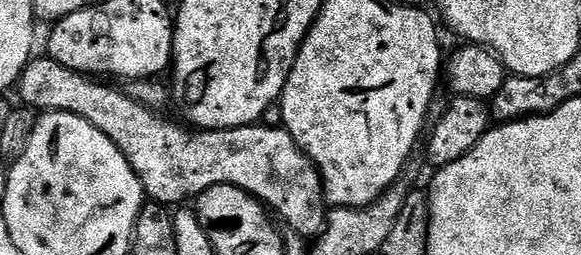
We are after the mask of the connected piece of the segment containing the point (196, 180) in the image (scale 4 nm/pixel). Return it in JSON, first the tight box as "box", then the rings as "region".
{"box":[17,57,329,237],"region":[[[49,57],[32,58],[23,75],[19,78],[17,92],[26,106],[39,113],[60,111],[61,113],[73,113],[89,125],[101,129],[113,145],[129,161],[133,173],[141,181],[143,194],[150,202],[164,205],[183,205],[188,201],[198,200],[205,189],[213,185],[233,185],[242,191],[249,192],[252,197],[259,200],[264,207],[270,209],[276,216],[280,215],[291,226],[294,234],[304,237],[317,237],[323,228],[327,226],[327,213],[329,204],[327,195],[323,191],[323,179],[319,175],[319,169],[315,162],[307,156],[305,151],[293,141],[286,127],[227,127],[217,131],[205,131],[202,129],[191,130],[186,126],[174,127],[167,119],[162,119],[162,114],[156,113],[150,107],[141,105],[126,90],[119,91],[107,81],[82,75],[79,71],[65,69],[57,61]]]}

